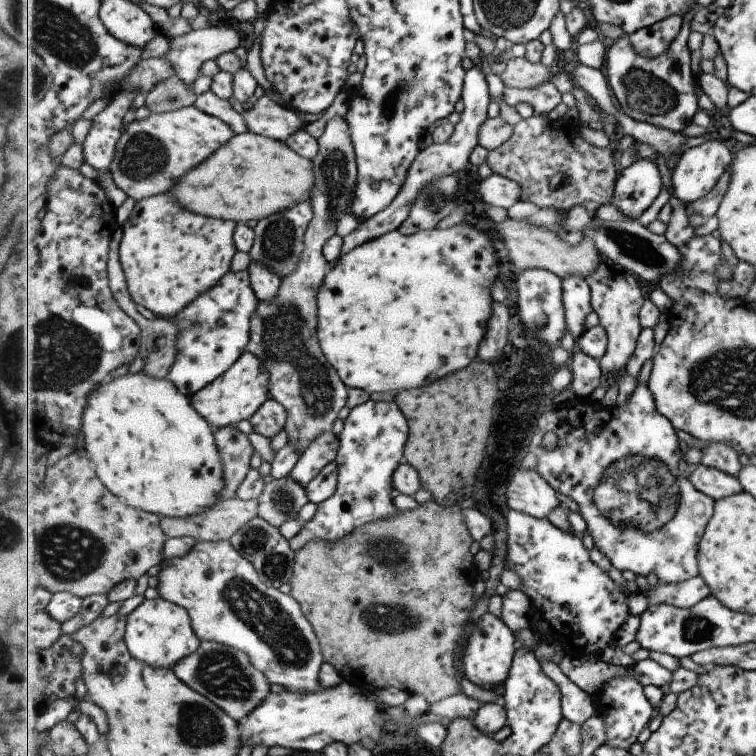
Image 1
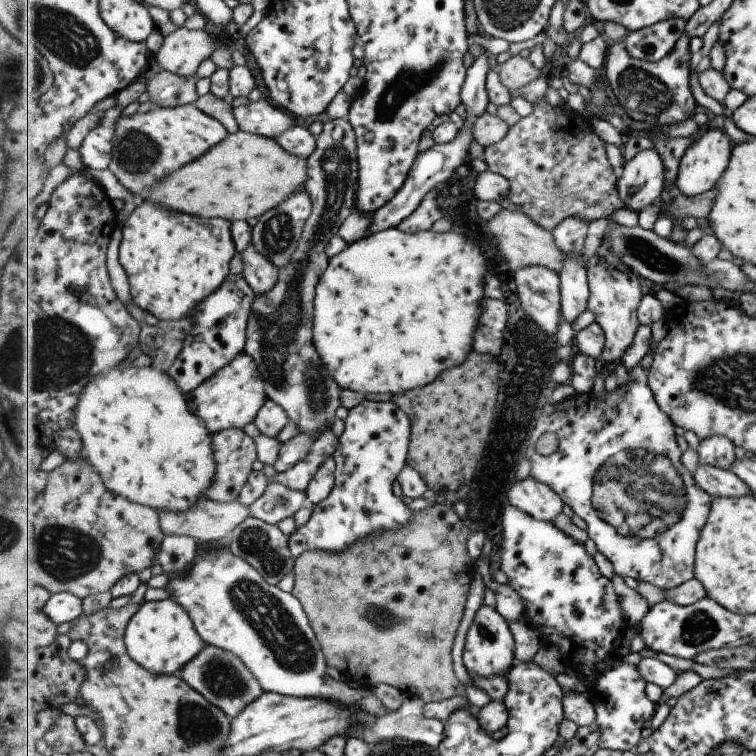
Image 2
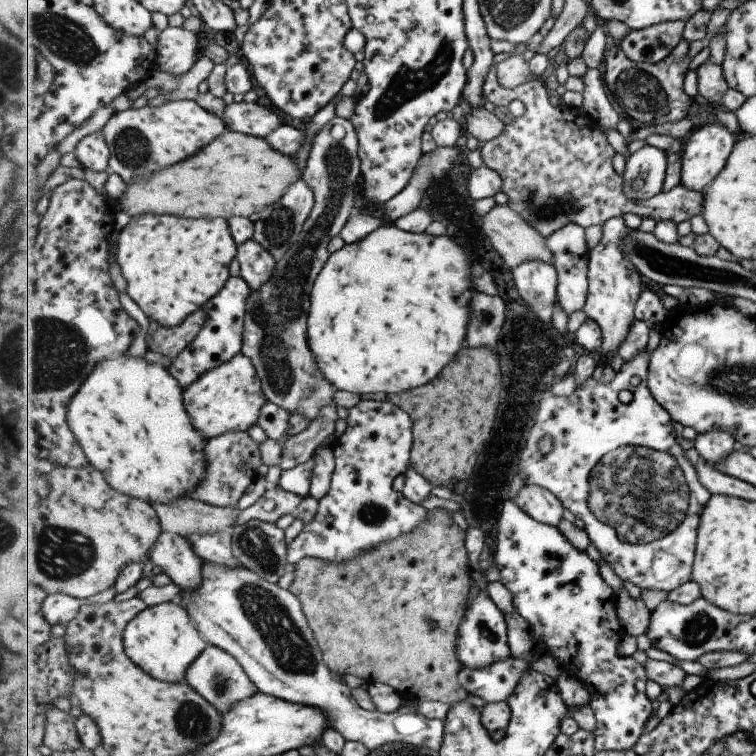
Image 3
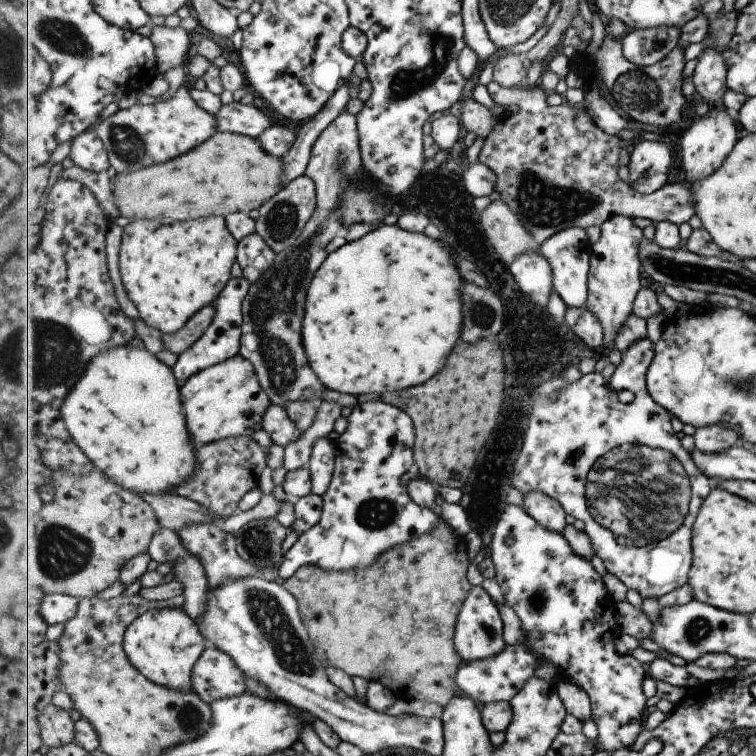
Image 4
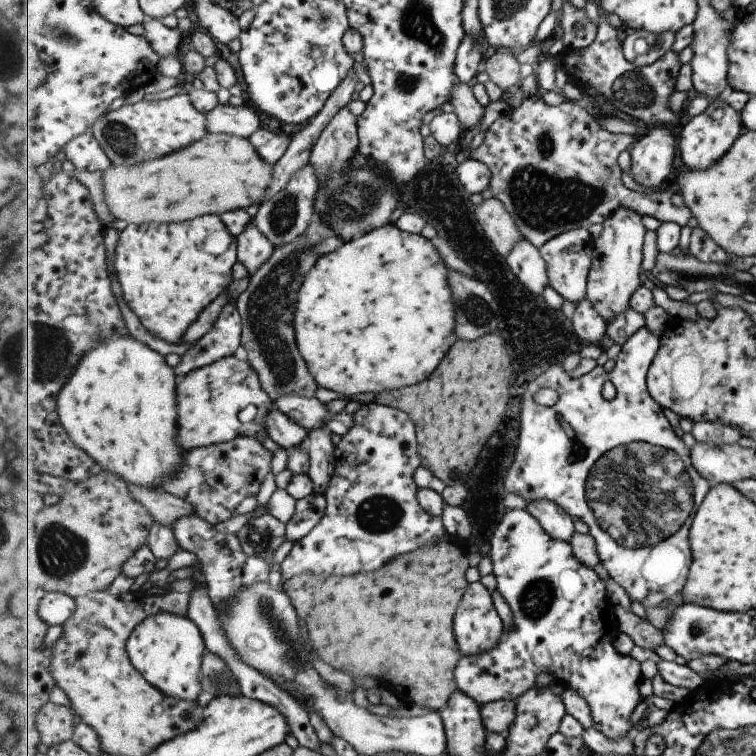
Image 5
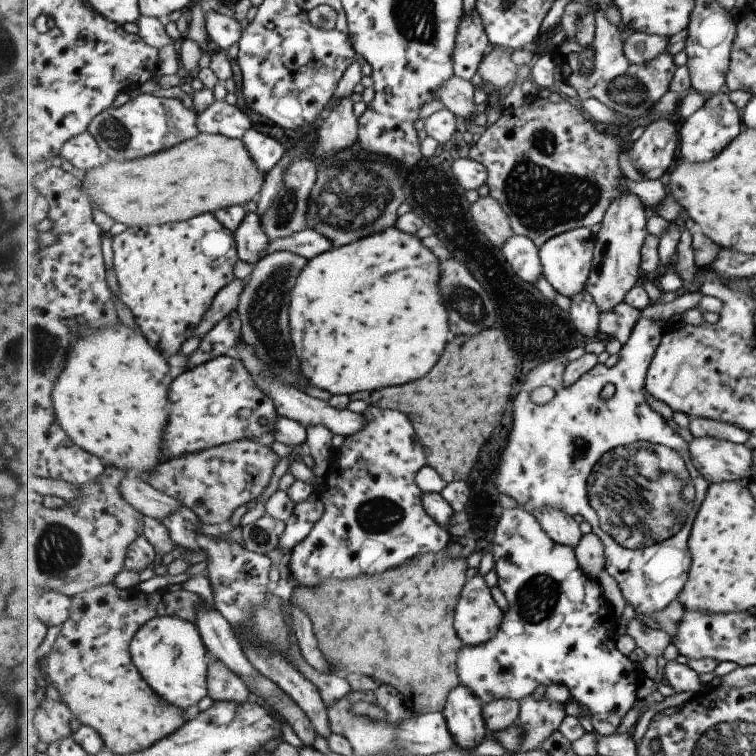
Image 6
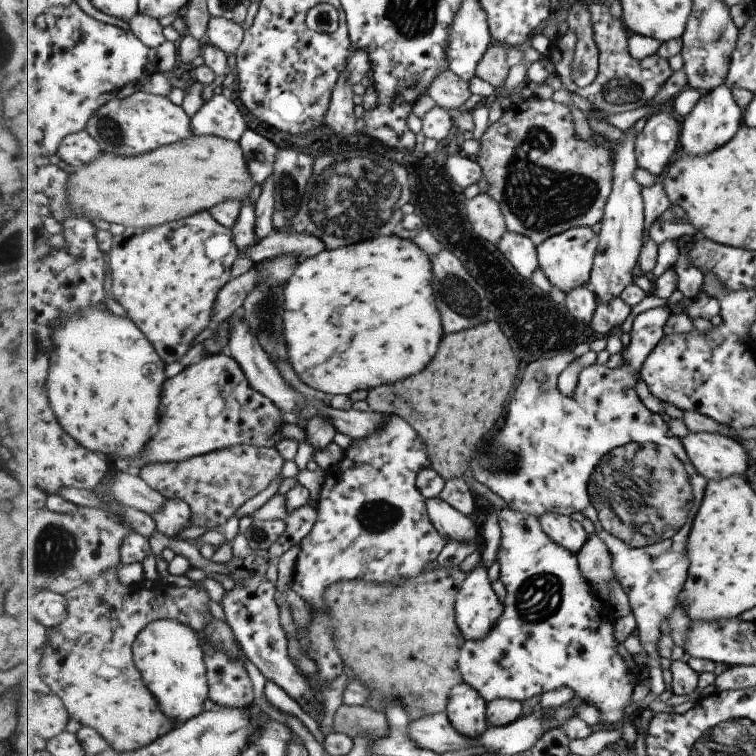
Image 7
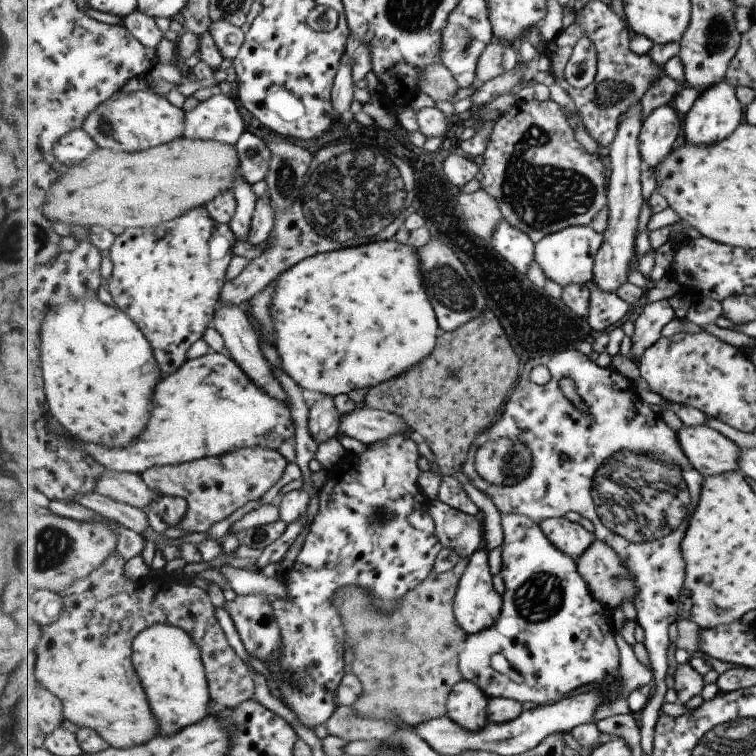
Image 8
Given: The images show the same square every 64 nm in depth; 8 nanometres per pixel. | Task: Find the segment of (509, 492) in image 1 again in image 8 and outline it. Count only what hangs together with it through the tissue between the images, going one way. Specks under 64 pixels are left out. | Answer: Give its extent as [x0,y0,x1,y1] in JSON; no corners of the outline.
[540,517,597,561]

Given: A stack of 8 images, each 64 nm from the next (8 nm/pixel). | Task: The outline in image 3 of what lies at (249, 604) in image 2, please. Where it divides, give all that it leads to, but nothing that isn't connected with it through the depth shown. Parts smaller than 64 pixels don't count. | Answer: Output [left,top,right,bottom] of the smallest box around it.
[180,562,445,751]

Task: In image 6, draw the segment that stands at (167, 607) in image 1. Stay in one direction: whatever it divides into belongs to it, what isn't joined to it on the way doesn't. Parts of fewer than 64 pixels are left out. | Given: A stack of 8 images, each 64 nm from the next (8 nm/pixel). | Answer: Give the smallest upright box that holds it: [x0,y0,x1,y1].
[130,616,210,710]

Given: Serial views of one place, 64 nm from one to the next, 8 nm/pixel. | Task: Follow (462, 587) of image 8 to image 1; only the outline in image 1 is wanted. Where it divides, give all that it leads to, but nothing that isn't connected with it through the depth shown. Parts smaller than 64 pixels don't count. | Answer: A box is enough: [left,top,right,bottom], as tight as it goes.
[462,612,515,691]

